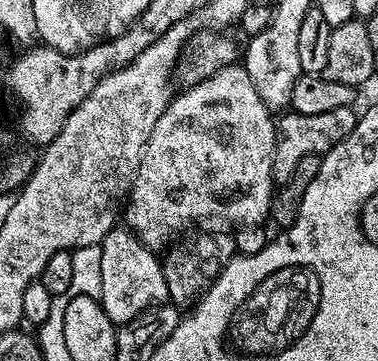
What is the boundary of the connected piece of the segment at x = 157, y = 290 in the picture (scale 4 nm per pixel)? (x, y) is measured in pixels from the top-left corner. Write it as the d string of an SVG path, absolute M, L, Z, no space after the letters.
M114 228L99 246L102 248L102 292L98 301L112 322L133 322L143 310L169 301L161 259L139 242L131 230Z

